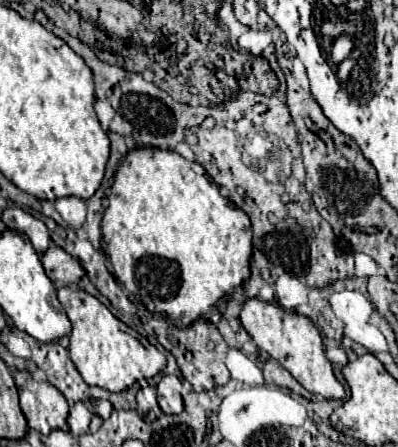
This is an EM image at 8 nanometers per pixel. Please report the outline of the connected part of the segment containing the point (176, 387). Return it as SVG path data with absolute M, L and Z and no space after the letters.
M165 375L157 387L159 407L167 415L177 415L183 411L183 397L181 397L181 381L175 375Z

